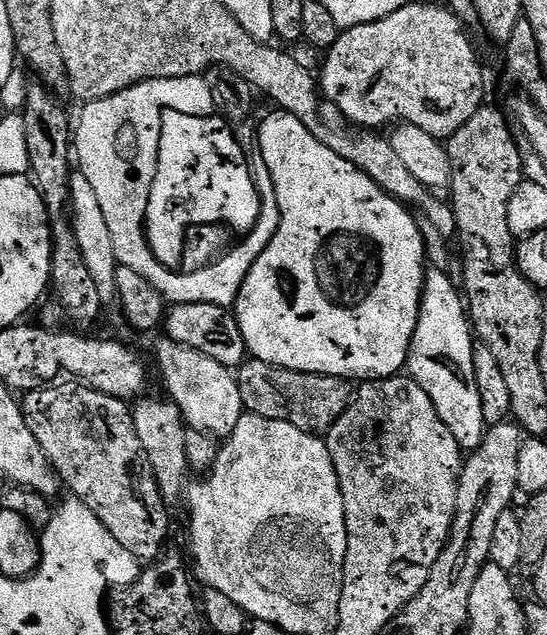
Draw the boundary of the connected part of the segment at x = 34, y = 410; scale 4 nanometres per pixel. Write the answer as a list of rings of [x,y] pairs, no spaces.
[[[65,382],[62,388],[42,386],[36,392],[26,392],[23,396],[25,421],[35,434],[39,446],[45,452],[53,466],[53,471],[63,481],[72,495],[83,501],[111,530],[111,538],[127,550],[130,558],[138,562],[152,562],[166,551],[165,539],[169,536],[169,512],[167,501],[161,495],[161,485],[151,470],[151,462],[147,458],[147,450],[143,450],[143,442],[139,442],[139,434],[135,430],[133,408],[126,401],[111,398],[107,394],[97,392],[94,388],[78,386],[73,382]]]

